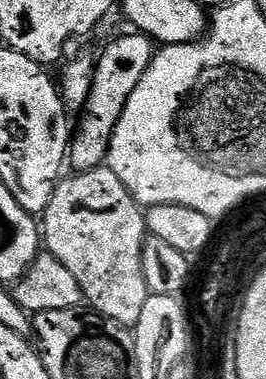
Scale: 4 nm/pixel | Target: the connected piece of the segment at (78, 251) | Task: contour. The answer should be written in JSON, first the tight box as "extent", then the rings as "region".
{"extent":[44,164,150,327],"region":[[[102,164],[93,170],[82,170],[70,175],[70,178],[65,176],[58,181],[51,196],[51,204],[47,204],[45,209],[44,249],[54,254],[59,264],[63,264],[63,268],[67,268],[67,272],[71,272],[75,280],[79,280],[84,301],[96,313],[115,320],[120,326],[136,327],[143,312],[143,304],[150,295],[141,259],[147,237],[146,211],[133,199],[132,192],[125,187],[123,180],[119,180],[119,176],[115,176],[115,172],[109,169],[108,165]]]}

